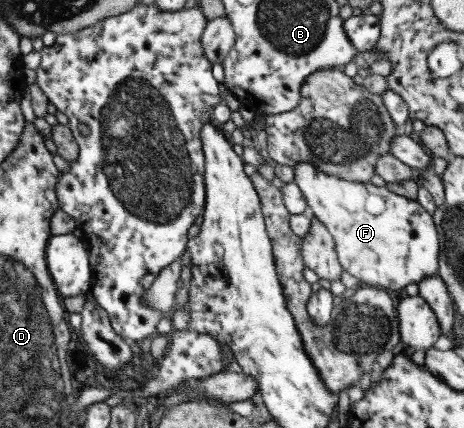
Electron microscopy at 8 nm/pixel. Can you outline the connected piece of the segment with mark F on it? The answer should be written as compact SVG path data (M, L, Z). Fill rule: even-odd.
M298 162L292 167L293 182L297 185L301 194L304 196L305 205L308 208L308 213L314 216L324 227L330 232L332 236L337 260L343 272L352 275L353 278L358 280L361 285L383 289L389 293L395 293L403 289L408 284L418 284L420 280L425 277L437 274L437 261L438 261L438 234L436 226L434 225L431 213L428 213L416 200L405 198L404 196L392 193L386 186L376 186L371 182L353 182L345 179L337 178L333 175L325 174L323 171L317 170L316 167L311 166L308 162Z

